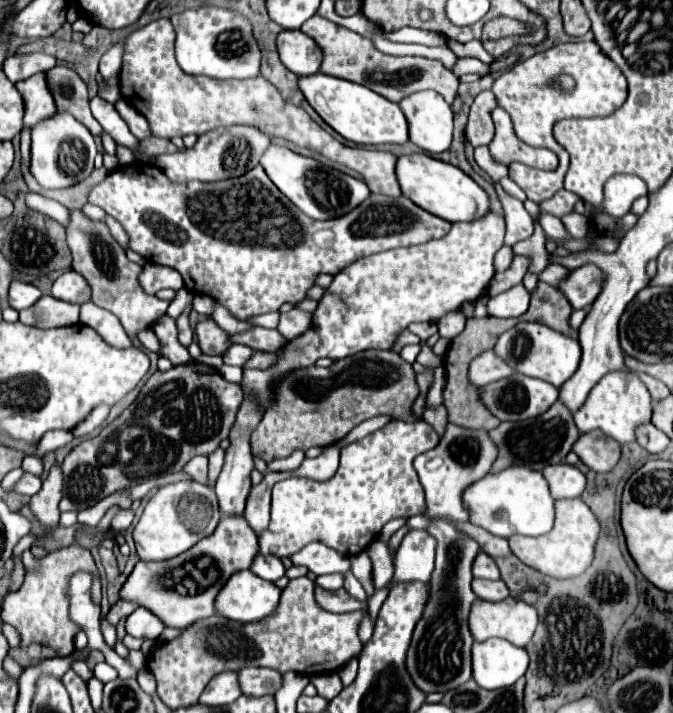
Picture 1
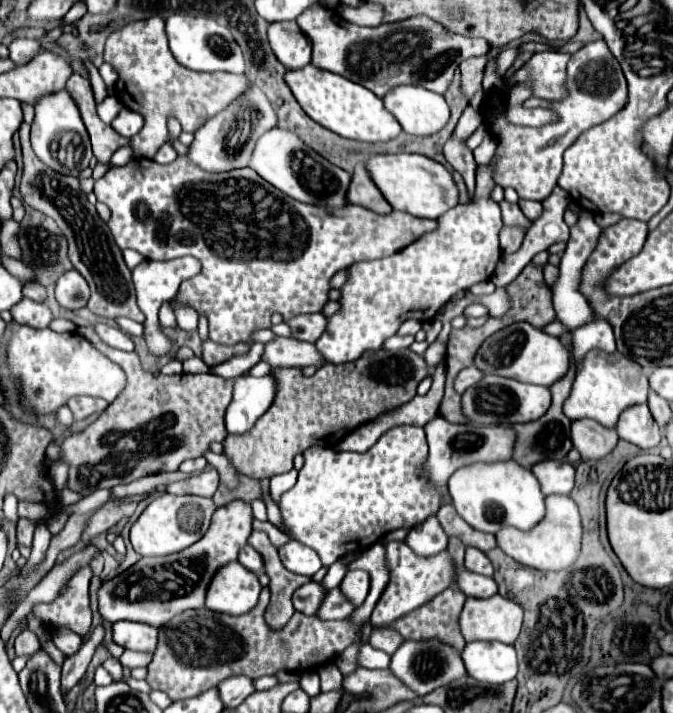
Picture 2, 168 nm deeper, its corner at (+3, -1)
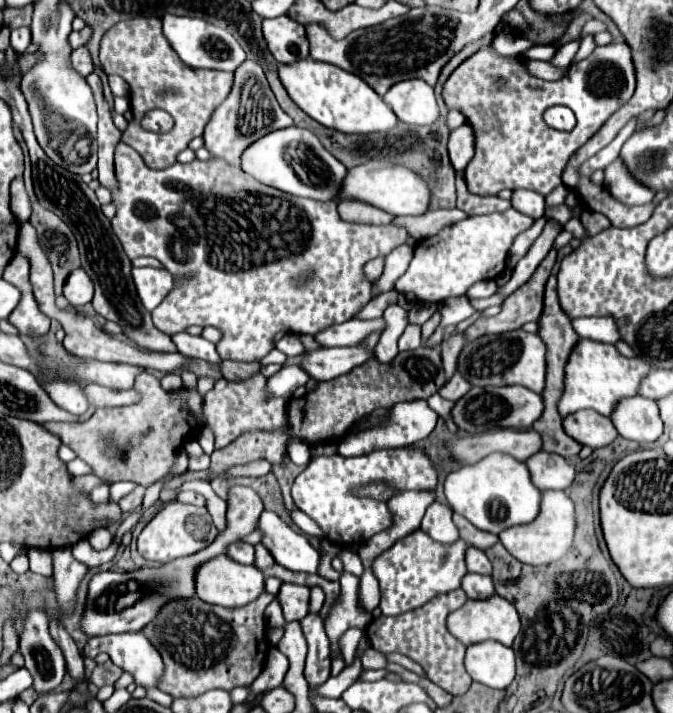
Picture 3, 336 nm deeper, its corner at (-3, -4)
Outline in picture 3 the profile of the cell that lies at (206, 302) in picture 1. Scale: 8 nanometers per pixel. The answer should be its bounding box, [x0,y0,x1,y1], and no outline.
[171,333,221,363]

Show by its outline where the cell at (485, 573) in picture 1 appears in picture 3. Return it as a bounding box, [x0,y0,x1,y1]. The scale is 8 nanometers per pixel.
[465,547,493,575]

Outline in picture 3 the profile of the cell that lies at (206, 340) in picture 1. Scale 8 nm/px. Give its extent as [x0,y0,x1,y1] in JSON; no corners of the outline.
[219,359,261,381]

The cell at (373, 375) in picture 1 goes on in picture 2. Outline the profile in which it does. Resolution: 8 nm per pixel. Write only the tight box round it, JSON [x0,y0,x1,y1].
[223,348,429,478]

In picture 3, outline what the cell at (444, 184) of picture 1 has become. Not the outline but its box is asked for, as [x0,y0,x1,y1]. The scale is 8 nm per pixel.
[339,161,431,217]

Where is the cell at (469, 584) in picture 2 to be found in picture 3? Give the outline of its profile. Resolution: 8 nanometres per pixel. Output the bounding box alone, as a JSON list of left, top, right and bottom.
[461,573,495,599]

